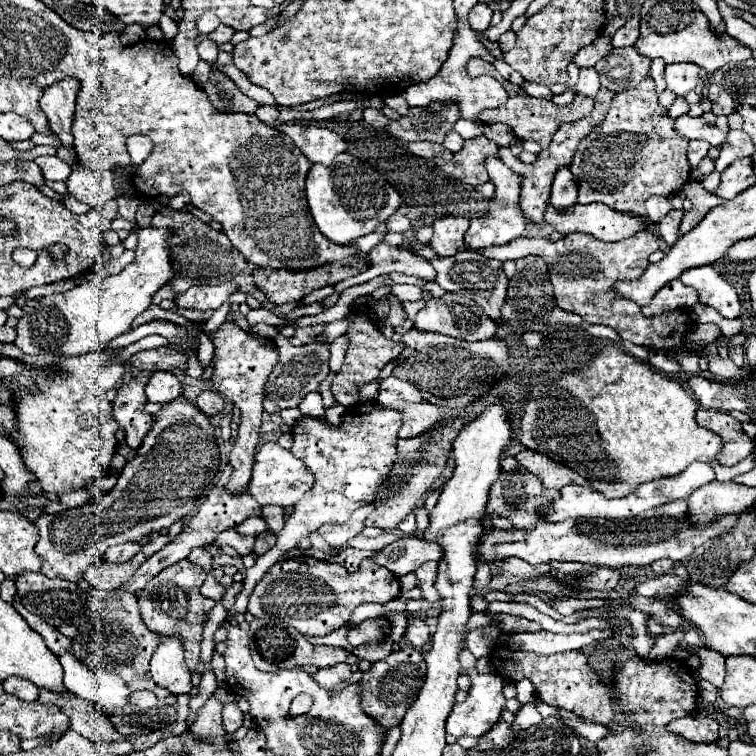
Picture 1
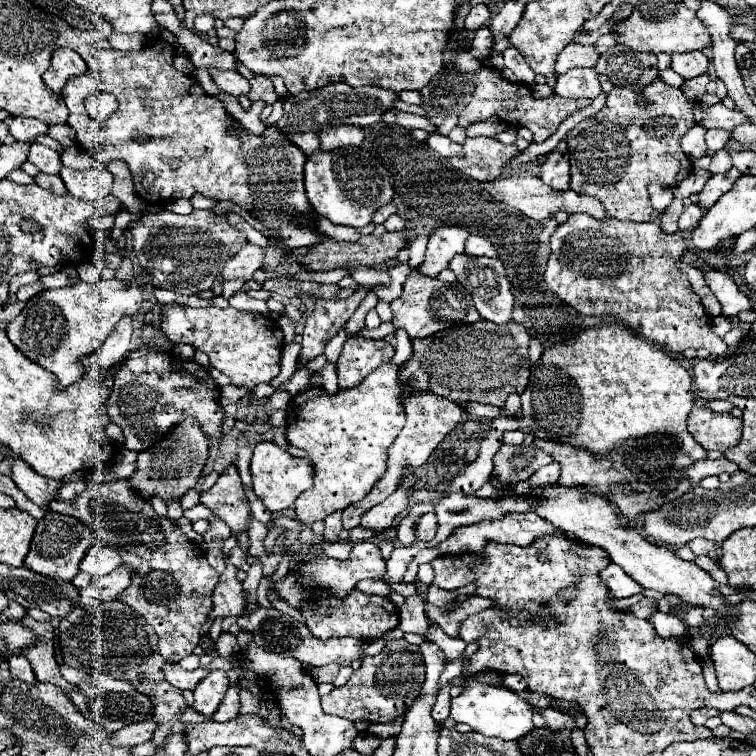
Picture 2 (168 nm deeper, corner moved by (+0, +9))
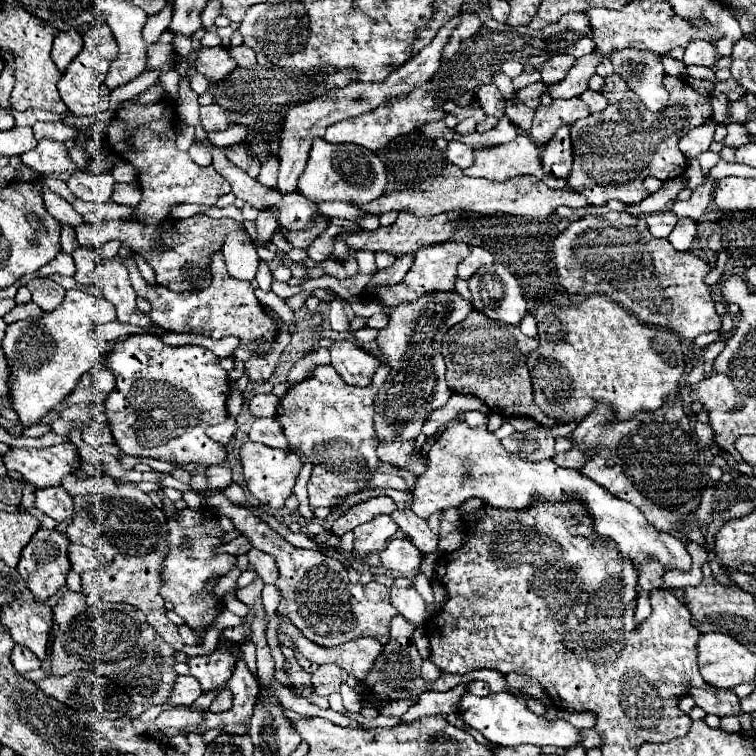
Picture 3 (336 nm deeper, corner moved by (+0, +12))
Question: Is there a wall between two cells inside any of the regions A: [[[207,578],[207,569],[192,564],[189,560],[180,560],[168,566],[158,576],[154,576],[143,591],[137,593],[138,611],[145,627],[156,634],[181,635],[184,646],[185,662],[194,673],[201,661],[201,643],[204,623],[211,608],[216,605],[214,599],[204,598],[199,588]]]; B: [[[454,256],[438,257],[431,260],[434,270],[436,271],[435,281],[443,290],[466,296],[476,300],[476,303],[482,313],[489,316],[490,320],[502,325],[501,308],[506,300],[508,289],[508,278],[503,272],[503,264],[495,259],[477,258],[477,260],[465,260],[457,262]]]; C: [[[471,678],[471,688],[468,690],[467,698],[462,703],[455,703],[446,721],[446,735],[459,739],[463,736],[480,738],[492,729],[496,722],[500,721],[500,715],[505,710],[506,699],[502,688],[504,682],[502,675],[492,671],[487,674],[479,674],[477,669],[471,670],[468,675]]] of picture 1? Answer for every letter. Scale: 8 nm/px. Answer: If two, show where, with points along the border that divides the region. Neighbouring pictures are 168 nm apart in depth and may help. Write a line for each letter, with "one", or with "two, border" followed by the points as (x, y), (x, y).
A: one
B: one
C: one

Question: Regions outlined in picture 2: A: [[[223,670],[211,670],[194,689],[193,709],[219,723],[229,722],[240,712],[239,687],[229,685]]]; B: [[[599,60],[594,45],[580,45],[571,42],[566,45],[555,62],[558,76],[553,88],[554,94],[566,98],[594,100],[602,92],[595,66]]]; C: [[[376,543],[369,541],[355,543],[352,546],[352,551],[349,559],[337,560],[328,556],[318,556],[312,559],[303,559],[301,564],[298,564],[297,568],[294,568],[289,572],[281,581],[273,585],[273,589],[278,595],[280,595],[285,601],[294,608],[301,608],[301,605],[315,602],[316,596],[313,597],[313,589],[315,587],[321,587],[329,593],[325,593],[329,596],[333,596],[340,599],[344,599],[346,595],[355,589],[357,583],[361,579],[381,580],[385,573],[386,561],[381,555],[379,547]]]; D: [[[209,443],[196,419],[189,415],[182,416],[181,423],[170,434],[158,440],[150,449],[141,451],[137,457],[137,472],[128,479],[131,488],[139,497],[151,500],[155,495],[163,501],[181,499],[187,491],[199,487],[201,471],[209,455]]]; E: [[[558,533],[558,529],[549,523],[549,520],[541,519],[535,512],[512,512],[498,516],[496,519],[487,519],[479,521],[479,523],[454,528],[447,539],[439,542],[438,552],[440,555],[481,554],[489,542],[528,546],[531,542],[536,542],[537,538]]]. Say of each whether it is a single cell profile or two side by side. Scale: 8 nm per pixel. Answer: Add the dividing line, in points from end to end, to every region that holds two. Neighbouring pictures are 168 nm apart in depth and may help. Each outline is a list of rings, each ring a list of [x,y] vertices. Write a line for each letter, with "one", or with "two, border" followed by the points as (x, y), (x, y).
A: two, border (230, 685), (212, 713), (211, 718)
B: two, border (593, 68), (573, 67), (557, 75)
C: one
D: one
E: one

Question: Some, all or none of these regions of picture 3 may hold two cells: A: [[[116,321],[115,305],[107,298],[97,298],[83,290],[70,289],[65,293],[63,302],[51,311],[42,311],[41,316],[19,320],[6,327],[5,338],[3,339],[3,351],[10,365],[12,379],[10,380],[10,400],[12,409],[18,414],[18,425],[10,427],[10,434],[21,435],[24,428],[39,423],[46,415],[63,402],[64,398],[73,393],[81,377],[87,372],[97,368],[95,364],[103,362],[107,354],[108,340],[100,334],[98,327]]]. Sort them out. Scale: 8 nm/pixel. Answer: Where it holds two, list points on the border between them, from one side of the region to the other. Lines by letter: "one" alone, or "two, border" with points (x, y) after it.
A: one

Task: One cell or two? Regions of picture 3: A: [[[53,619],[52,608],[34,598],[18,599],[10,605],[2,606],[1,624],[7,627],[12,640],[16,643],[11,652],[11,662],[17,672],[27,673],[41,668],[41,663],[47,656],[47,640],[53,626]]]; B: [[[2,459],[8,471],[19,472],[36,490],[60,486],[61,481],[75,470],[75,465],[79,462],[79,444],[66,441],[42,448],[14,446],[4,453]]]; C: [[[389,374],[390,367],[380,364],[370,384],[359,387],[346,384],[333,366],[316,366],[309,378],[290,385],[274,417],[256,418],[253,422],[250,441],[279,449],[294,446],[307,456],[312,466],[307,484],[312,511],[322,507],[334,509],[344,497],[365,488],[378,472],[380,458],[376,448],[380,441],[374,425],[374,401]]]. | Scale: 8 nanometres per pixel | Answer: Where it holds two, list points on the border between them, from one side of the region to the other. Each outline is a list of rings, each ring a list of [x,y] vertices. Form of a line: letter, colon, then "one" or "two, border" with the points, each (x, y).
A: two, border (16, 644), (18, 643), (26, 647), (42, 662)
B: one
C: two, border (273, 417), (279, 422), (282, 433), (290, 445)

